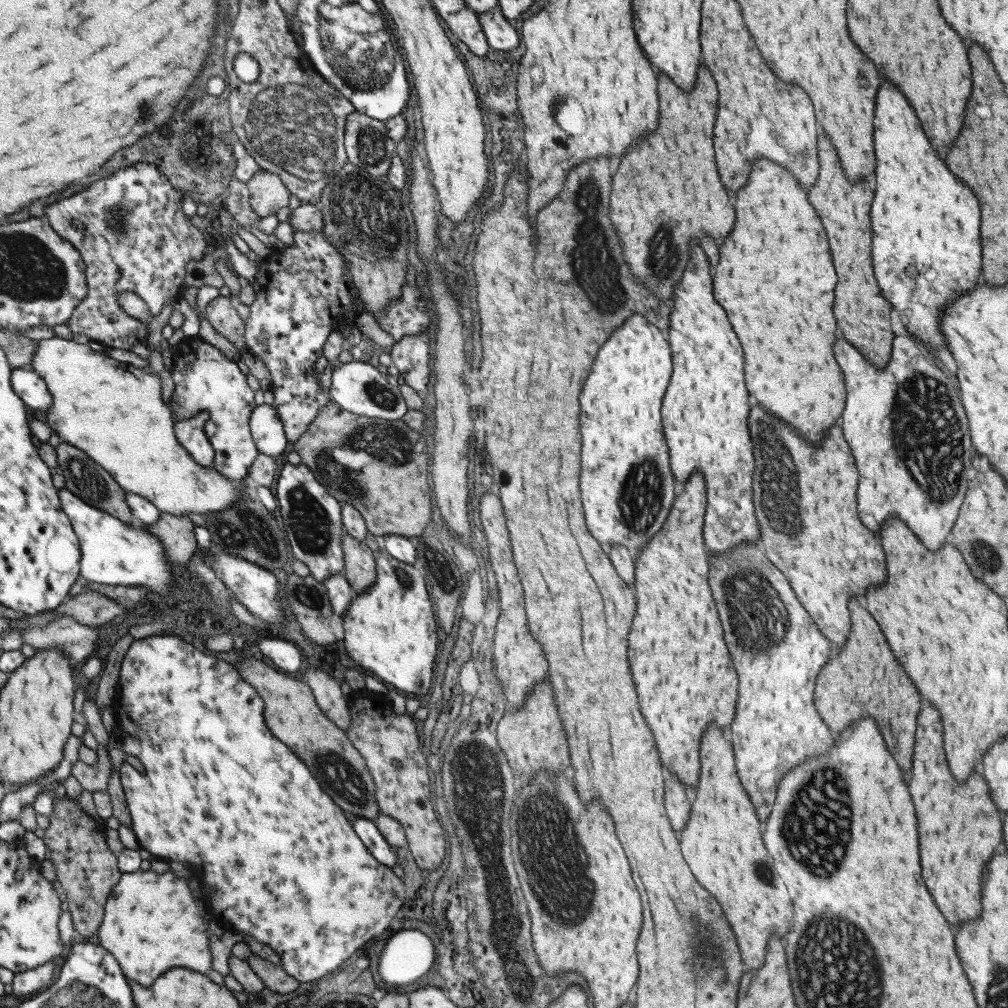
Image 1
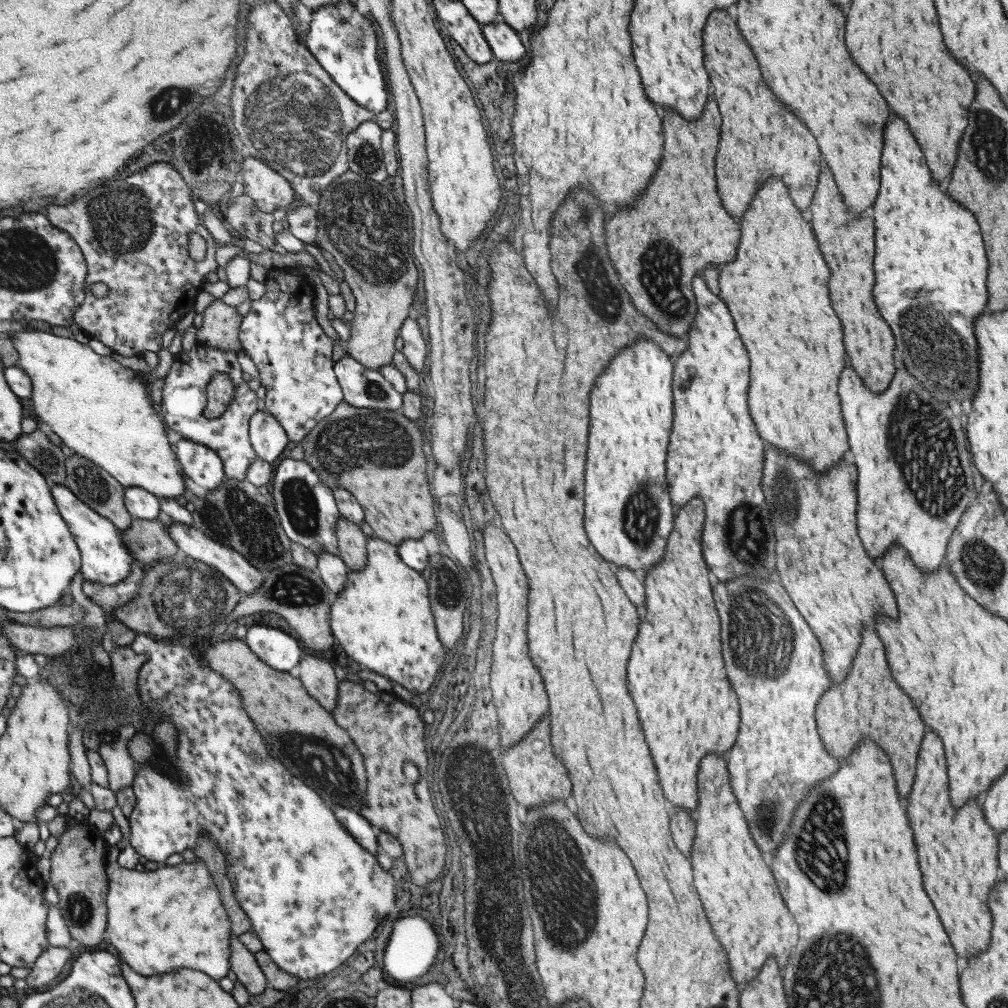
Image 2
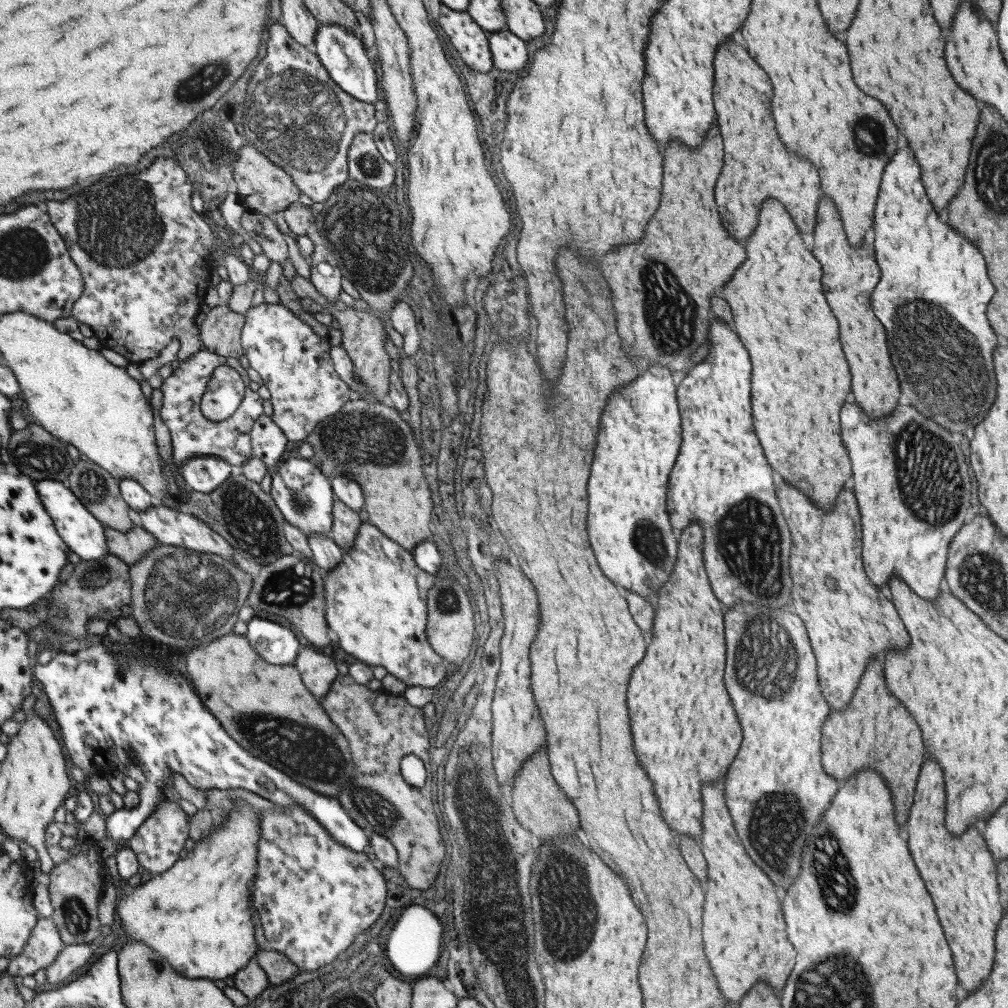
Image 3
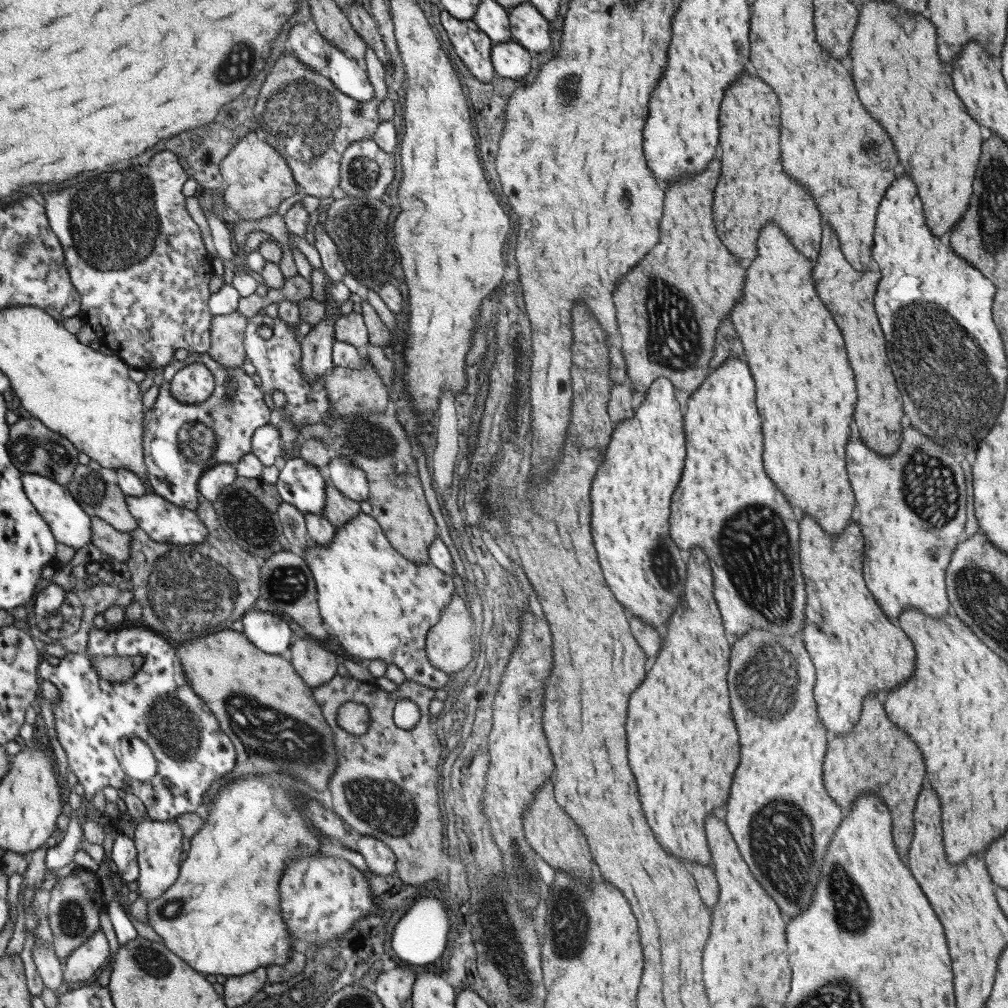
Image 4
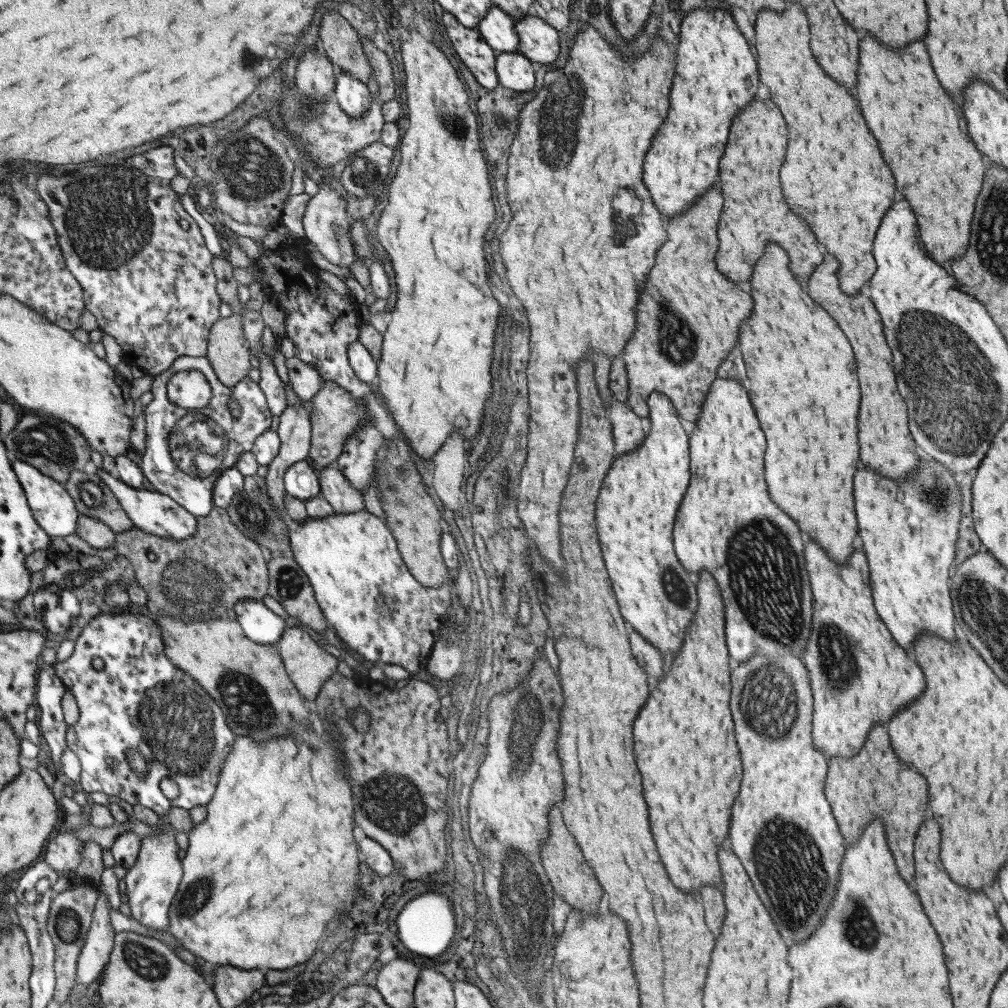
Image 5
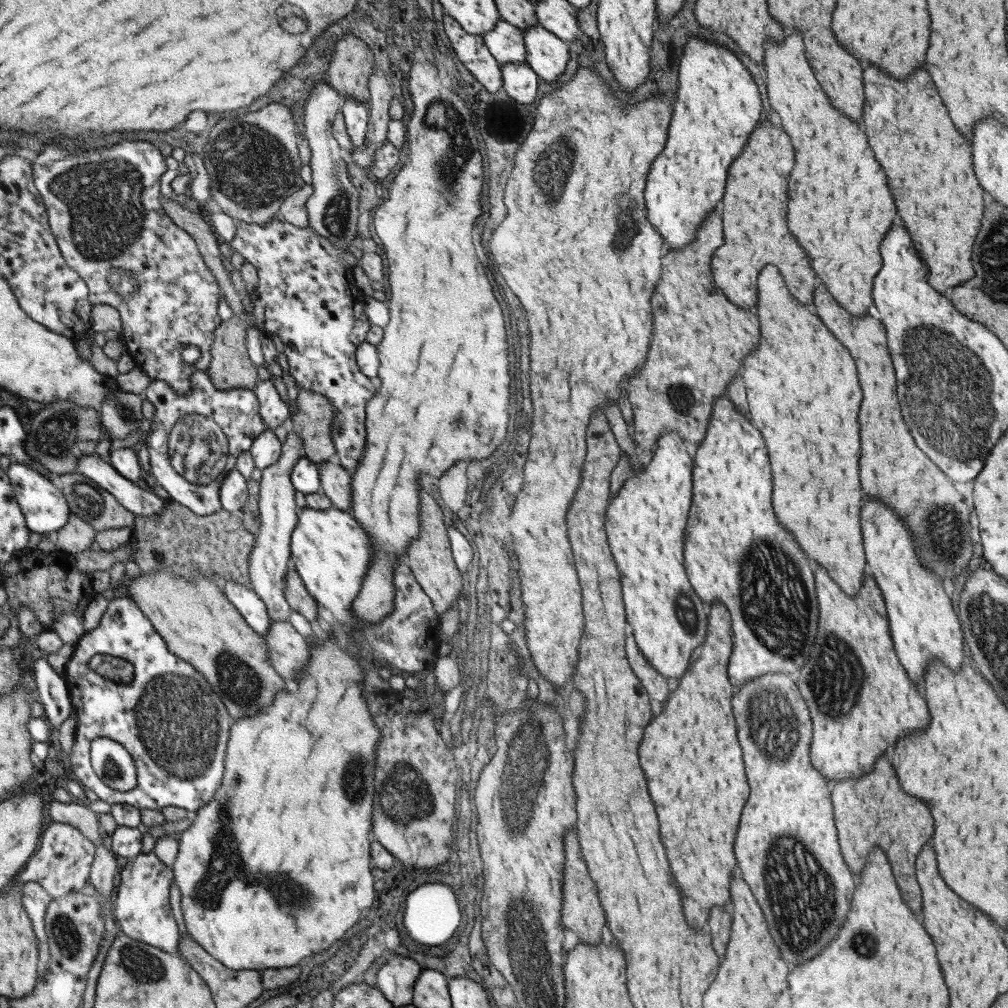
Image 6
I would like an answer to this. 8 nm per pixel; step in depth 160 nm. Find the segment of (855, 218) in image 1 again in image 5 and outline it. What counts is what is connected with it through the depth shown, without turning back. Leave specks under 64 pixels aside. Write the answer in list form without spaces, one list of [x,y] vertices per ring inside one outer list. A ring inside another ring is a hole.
[[[823,254],[823,262],[813,270],[807,282],[807,294],[813,302],[821,304],[825,312],[837,322],[837,326],[847,336],[855,360],[857,360],[857,378],[861,388],[861,404],[857,414],[857,440],[859,440],[859,460],[867,468],[873,468],[877,474],[885,478],[905,478],[917,470],[919,454],[917,446],[910,437],[907,424],[907,413],[904,400],[897,392],[890,348],[887,348],[881,332],[881,320],[875,312],[869,297],[857,294],[855,298],[847,298],[841,294],[835,278],[837,260],[833,256]]]

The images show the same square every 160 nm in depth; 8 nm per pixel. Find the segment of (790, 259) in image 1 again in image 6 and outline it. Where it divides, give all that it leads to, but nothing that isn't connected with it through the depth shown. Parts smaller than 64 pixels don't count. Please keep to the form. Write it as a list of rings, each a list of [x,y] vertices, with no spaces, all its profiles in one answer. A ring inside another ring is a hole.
[[[765,266],[759,276],[757,276],[757,316],[759,316],[759,346],[755,352],[751,352],[745,360],[743,360],[743,384],[747,390],[747,404],[749,404],[749,420],[751,424],[761,432],[761,438],[765,440],[767,446],[767,456],[769,456],[769,464],[771,464],[771,504],[773,504],[773,512],[777,516],[777,522],[795,538],[795,542],[799,544],[799,548],[811,558],[815,560],[819,566],[829,566],[825,568],[829,578],[833,582],[837,582],[837,586],[847,594],[847,596],[855,596],[858,588],[861,588],[862,578],[864,578],[863,568],[865,568],[865,560],[863,560],[863,550],[861,550],[861,530],[859,530],[859,506],[861,506],[861,488],[857,482],[857,458],[859,458],[859,436],[857,436],[857,410],[859,410],[859,402],[861,402],[861,390],[857,384],[857,376],[855,376],[855,364],[851,360],[851,356],[847,354],[847,350],[831,336],[831,332],[821,324],[821,320],[817,316],[813,316],[803,304],[799,304],[797,300],[793,300],[777,272],[777,268],[773,266]]]

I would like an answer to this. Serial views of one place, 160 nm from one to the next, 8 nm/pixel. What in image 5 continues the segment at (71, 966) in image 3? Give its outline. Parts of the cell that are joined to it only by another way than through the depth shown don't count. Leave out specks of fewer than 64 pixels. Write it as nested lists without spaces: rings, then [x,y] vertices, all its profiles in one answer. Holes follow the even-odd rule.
[[[98,891],[92,920],[77,956],[76,983],[87,987],[100,976],[113,947],[114,932],[110,925],[108,910],[110,904],[105,893]]]

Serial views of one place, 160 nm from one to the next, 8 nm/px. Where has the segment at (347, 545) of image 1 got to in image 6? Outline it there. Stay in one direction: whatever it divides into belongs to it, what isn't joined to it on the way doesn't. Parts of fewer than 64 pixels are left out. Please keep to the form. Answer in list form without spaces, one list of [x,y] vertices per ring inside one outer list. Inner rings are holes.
[[[333,459],[320,462],[317,468],[320,482],[319,490],[330,500],[332,509],[349,512],[351,473],[343,469]]]

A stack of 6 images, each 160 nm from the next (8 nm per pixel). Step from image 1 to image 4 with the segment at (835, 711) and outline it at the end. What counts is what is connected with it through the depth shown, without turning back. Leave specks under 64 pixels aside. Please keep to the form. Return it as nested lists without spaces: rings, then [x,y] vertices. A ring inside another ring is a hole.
[[[875,694],[865,696],[857,726],[849,734],[827,738],[822,762],[822,782],[825,790],[843,810],[849,810],[852,802],[863,792],[872,792],[887,806],[892,824],[892,839],[897,856],[907,864],[907,848],[913,832],[913,806],[923,784],[923,760],[917,746],[899,732],[883,712]]]

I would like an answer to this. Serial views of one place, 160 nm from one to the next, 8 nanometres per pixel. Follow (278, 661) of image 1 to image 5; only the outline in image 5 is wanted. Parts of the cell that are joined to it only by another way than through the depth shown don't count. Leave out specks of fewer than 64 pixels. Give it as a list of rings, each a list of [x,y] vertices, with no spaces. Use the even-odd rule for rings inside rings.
[[[243,599],[233,604],[232,609],[244,635],[257,644],[275,646],[288,624],[257,599]]]

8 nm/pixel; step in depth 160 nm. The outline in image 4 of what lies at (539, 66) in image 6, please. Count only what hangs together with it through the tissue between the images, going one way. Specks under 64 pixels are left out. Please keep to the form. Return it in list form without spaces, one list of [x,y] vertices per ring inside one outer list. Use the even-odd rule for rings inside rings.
[[[523,2],[508,10],[509,31],[512,41],[531,54],[551,48],[548,21],[529,2]]]

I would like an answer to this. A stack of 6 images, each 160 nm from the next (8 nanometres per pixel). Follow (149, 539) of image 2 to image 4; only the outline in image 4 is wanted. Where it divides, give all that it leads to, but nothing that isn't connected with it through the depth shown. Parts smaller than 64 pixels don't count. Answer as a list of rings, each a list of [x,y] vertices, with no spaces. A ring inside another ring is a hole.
[[[91,517],[90,520],[90,543],[111,558],[125,561],[129,552],[129,533],[115,530],[101,518]]]

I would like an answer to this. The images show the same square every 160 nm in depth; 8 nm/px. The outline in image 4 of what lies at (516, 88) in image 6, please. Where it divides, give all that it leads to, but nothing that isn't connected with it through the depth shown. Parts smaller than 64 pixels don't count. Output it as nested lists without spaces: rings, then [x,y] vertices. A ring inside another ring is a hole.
[[[515,41],[494,44],[490,50],[490,61],[494,74],[513,78],[515,82],[524,82],[525,76],[530,72],[530,55],[520,44]]]

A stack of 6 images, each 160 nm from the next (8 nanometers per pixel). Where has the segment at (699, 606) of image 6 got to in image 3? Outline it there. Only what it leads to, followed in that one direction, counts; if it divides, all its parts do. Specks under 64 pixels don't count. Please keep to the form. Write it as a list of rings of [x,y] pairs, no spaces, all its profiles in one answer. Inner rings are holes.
[[[649,364],[645,369],[641,370],[629,384],[624,384],[616,388],[608,398],[604,410],[599,419],[598,433],[595,438],[595,445],[593,448],[593,462],[589,465],[589,477],[586,486],[587,497],[587,518],[586,518],[586,535],[591,544],[591,550],[597,558],[597,564],[601,568],[601,572],[607,576],[607,579],[619,588],[624,588],[638,594],[645,596],[645,599],[656,596],[656,592],[665,585],[665,581],[669,579],[669,575],[674,567],[676,561],[677,543],[680,531],[669,526],[667,522],[667,510],[665,510],[665,490],[667,490],[667,482],[669,477],[669,470],[673,467],[675,459],[677,459],[677,451],[679,451],[679,444],[681,443],[681,429],[680,429],[680,414],[677,406],[676,388],[671,379],[671,371],[659,364]]]

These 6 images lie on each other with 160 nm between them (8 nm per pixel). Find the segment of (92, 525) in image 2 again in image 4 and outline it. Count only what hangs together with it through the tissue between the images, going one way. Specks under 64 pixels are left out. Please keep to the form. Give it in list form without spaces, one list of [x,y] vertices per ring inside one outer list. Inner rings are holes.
[[[20,472],[20,480],[27,500],[33,505],[41,519],[45,521],[45,525],[49,527],[56,542],[66,544],[74,550],[84,547],[90,542],[90,517],[81,510],[65,486],[56,484],[45,476],[29,474],[29,472]]]

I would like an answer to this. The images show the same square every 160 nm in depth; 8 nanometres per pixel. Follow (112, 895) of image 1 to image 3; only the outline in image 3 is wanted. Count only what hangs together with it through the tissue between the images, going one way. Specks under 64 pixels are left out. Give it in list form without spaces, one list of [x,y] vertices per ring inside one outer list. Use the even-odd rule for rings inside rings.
[[[239,800],[229,809],[224,823],[215,828],[189,851],[183,859],[177,859],[169,870],[154,874],[143,885],[130,887],[117,872],[114,855],[103,860],[112,877],[109,884],[119,884],[121,899],[117,905],[117,918],[122,935],[127,942],[143,942],[155,952],[159,952],[171,968],[183,976],[224,980],[233,976],[251,959],[254,959],[258,947],[255,943],[253,920],[249,905],[252,905],[250,892],[254,888],[254,874],[257,866],[257,843],[260,837],[260,811]]]

